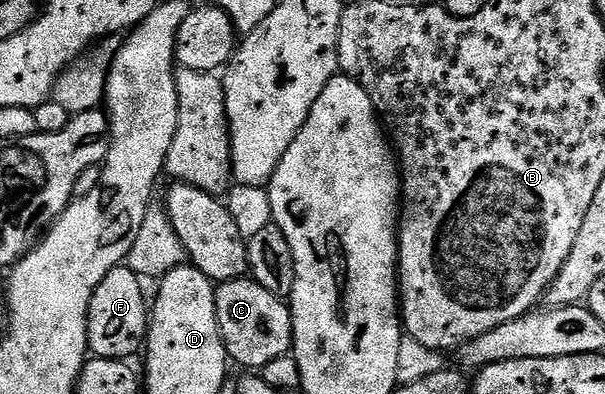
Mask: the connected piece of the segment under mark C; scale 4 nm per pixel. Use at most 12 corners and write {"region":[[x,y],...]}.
{"region":[[248,276],[216,286],[234,366],[259,371],[293,348],[282,298]]}

